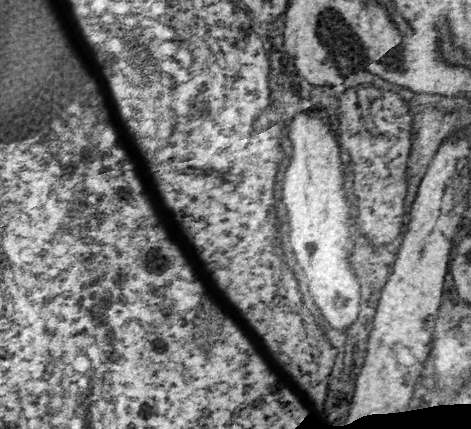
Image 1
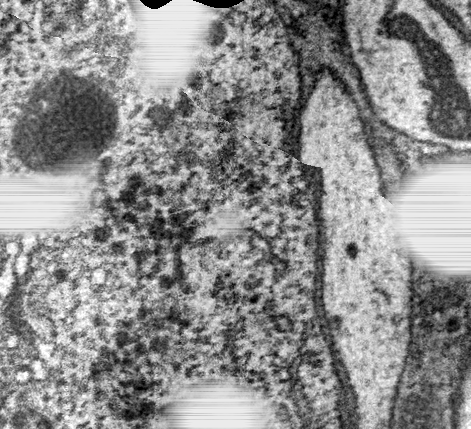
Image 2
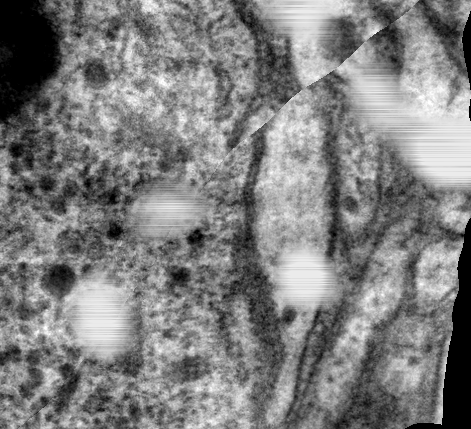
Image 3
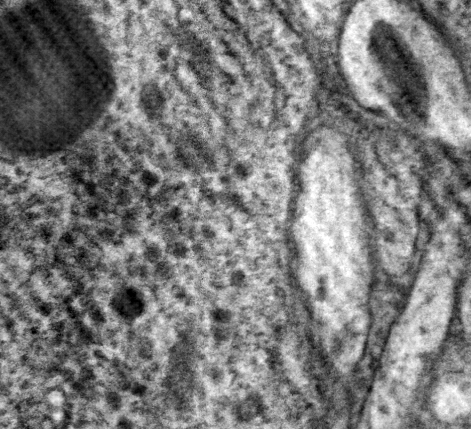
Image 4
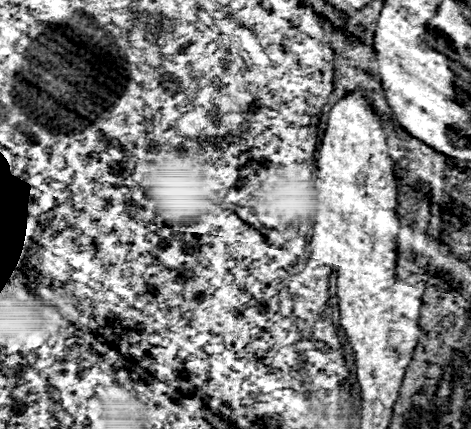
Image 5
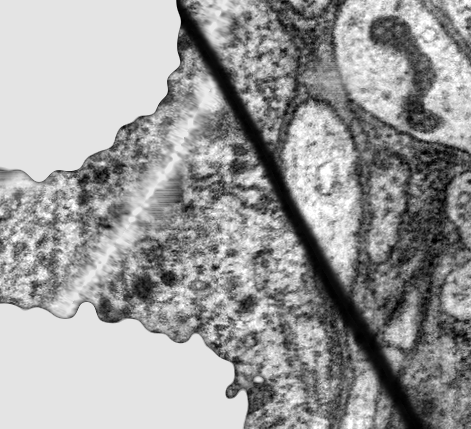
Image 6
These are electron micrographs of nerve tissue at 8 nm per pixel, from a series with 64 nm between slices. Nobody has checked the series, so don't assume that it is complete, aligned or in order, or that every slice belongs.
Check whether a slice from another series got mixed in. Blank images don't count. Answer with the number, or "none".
none

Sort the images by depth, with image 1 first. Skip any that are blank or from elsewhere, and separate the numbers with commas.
1, 4, 3, 6, 5, 2

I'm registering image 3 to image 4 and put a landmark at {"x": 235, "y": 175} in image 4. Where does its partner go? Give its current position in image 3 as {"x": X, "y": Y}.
{"x": 174, "y": 161}

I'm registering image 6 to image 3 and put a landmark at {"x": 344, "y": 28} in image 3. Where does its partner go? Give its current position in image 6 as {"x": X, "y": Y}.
{"x": 386, "y": 27}

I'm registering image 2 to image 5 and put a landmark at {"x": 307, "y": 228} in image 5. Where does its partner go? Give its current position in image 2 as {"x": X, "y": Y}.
{"x": 316, "y": 246}

